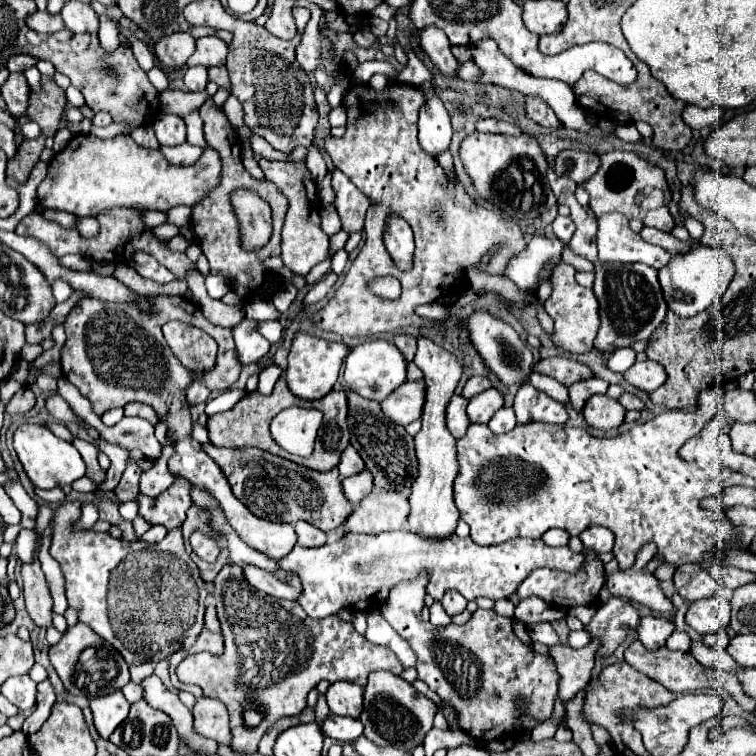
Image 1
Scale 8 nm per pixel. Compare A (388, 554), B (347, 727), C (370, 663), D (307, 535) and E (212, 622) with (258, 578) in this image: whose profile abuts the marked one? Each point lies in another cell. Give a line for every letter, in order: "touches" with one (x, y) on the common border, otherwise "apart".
A: touches (258, 566)
B: apart
C: touches (262, 591)
D: apart
E: apart

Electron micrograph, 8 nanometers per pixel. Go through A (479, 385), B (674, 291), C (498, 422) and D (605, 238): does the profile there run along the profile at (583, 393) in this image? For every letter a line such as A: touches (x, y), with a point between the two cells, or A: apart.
A: apart
B: apart
C: apart
D: apart

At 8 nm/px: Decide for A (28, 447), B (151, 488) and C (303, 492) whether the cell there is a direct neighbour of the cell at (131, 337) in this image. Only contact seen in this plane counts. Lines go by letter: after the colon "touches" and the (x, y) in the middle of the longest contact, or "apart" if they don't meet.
A: apart
B: touches (169, 459)
C: touches (235, 495)

